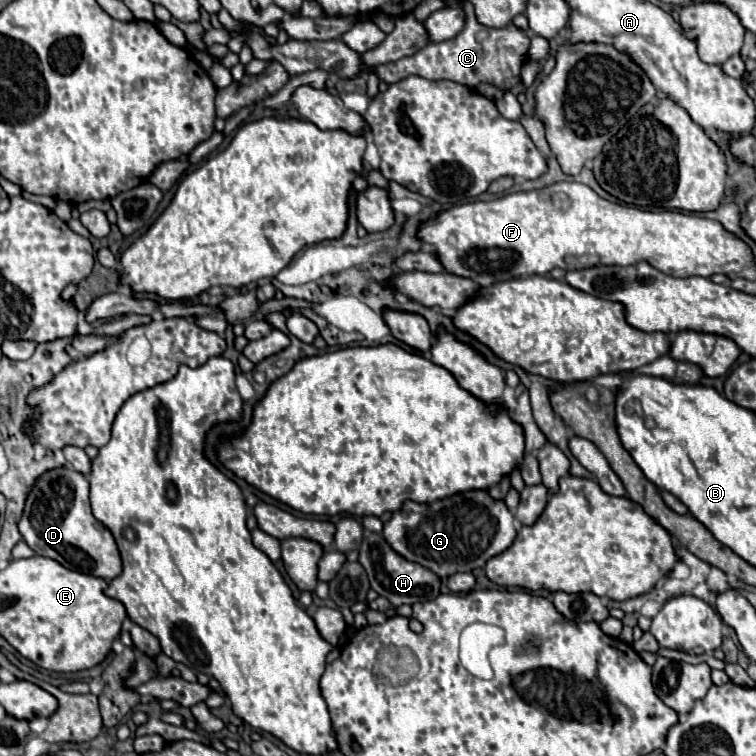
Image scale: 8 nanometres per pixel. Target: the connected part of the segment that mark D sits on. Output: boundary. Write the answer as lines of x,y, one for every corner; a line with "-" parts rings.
68,466
46,470
34,482
18,530
36,554
48,556
70,570
104,580
112,580
122,572
122,560
112,532
92,516
88,478

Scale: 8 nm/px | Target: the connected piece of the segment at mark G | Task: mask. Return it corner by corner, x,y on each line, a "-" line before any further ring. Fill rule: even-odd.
470,490
470,492
462,492
444,500
436,500
432,504
418,504
418,502
404,502
404,506
400,510
396,510
392,514
392,518
384,524
382,536
386,538
386,542
392,546
394,552
398,552
400,556
404,556
410,562
416,562
428,570
432,570
442,582
456,574
456,572
472,572
476,568
484,568
484,564
504,552
516,538
516,526
514,526
514,516
512,512
506,508
506,504
500,500
492,500
488,496
488,492
484,490

